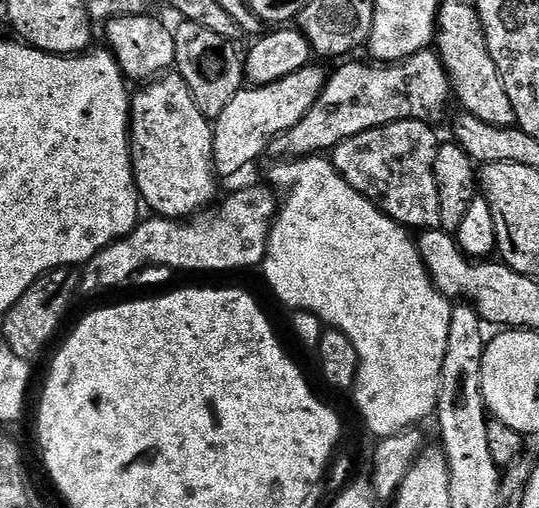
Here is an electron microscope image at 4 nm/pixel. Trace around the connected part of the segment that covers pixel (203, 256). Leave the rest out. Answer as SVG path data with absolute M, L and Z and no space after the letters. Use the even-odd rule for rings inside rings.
M270 187L243 188L223 205L190 218L144 219L124 240L102 248L85 265L85 284L91 288L119 288L134 272L156 264L159 268L180 268L183 272L231 272L234 268L258 269L267 257L271 225L277 215L276 193ZM220 207L220 208L219 208ZM147 220L147 221L146 221Z

